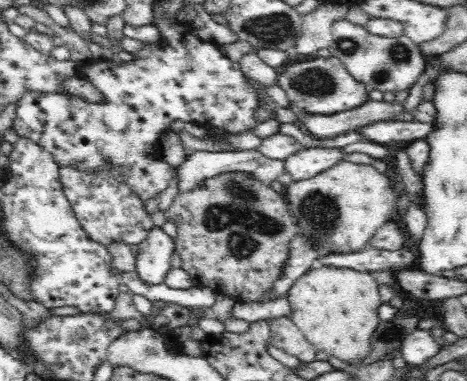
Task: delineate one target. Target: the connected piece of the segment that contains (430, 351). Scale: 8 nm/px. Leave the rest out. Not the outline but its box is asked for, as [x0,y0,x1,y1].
[398,329,444,365]

